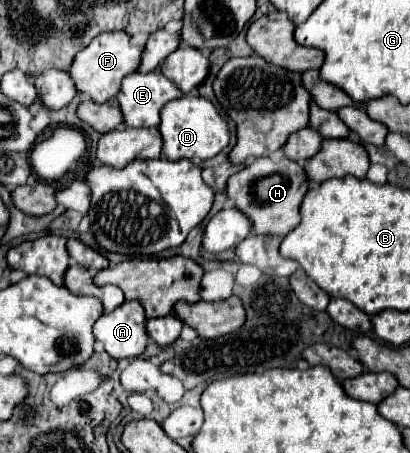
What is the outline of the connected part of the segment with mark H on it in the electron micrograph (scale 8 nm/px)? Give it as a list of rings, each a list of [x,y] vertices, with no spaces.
[[[255,159],[245,165],[227,181],[227,199],[229,203],[247,215],[253,223],[253,235],[277,235],[285,237],[299,225],[299,205],[309,189],[309,181],[299,163],[289,159]]]

